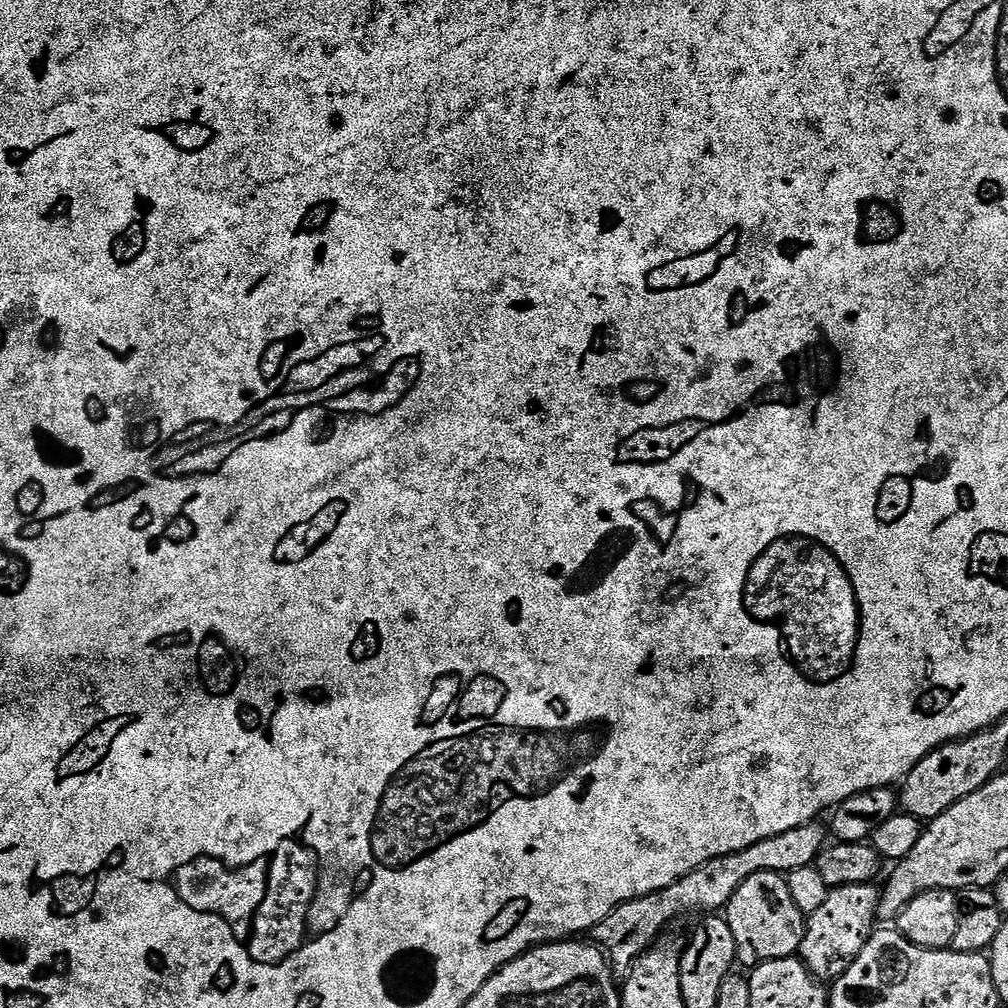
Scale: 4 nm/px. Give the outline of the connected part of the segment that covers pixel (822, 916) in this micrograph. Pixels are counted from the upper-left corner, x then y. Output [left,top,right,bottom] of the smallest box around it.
[798,883,880,982]

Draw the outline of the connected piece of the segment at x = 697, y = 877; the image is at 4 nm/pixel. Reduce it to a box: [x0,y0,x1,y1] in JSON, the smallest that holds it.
[590,822,829,982]

